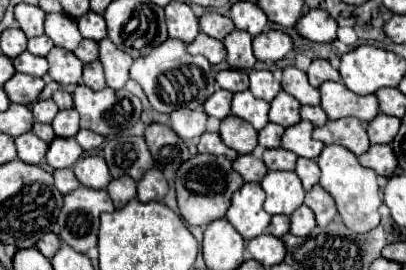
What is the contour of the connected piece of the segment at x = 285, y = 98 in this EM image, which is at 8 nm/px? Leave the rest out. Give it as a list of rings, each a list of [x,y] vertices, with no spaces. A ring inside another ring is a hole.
[[[280,91],[278,97],[270,103],[270,121],[282,127],[296,125],[300,121],[298,109],[300,109],[300,103],[292,95]]]

